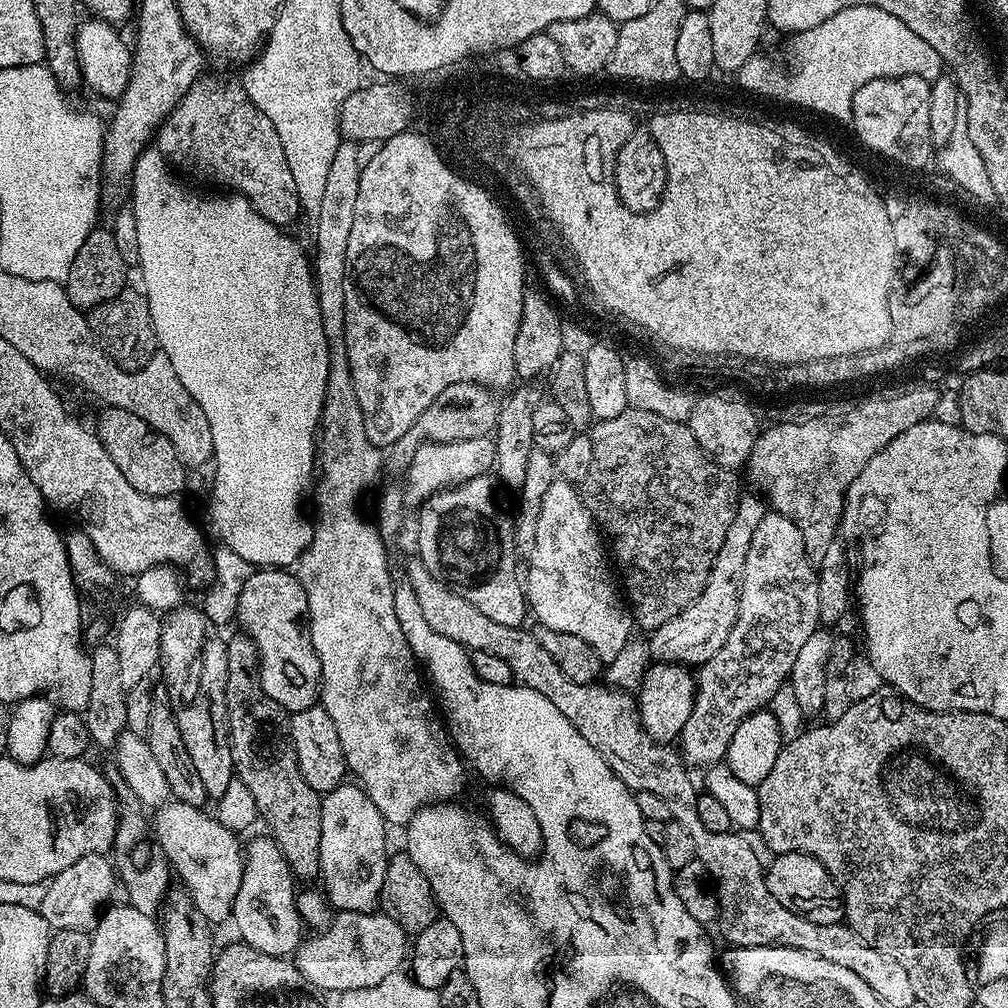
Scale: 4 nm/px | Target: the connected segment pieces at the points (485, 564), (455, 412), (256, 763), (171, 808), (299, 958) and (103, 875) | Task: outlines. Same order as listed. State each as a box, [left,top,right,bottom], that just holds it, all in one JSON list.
[[416,475,526,627],[386,382,501,470],[226,634,322,881],[150,798,244,926],[294,910,410,994],[38,854,116,933]]

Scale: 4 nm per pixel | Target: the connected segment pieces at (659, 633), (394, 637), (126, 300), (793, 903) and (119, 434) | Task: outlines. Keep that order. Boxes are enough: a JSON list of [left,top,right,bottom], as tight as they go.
[[647,495,766,666],[294,142,465,826],[86,291,158,372],[764,852,845,924],[94,407,186,496]]

